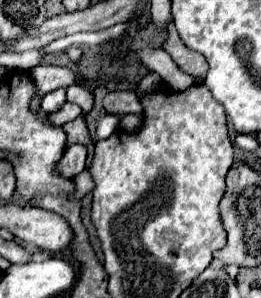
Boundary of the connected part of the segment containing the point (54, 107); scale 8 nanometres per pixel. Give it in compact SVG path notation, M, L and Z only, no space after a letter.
M56 89L56 91L46 93L46 95L42 97L42 109L44 109L46 113L58 111L64 103L66 103L66 89Z

